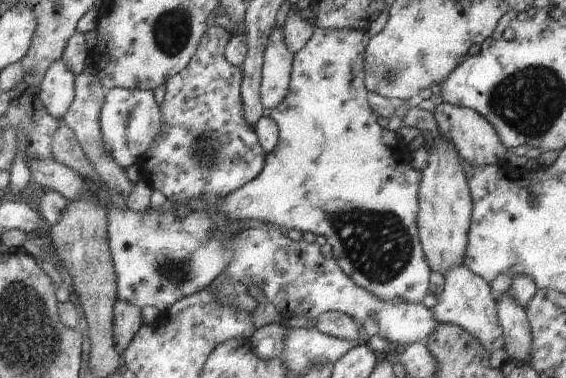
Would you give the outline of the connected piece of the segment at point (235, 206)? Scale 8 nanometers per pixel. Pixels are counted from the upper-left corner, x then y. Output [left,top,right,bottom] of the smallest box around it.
[218,26,431,304]

